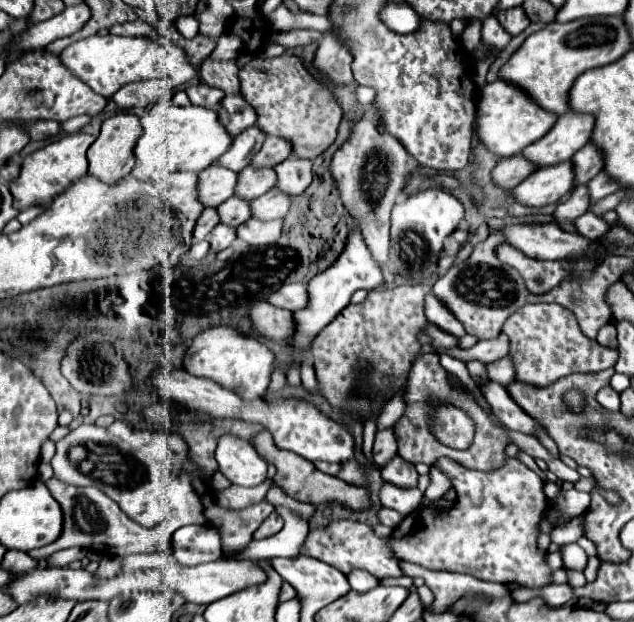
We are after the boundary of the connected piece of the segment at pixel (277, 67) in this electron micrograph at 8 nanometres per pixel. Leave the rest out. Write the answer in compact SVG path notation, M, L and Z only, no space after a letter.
M291 53L279 57L255 57L241 71L241 95L257 111L257 127L267 135L277 135L293 145L293 155L315 159L337 137L337 127L343 119L343 109L335 99L335 91L327 81L313 77L303 59Z

